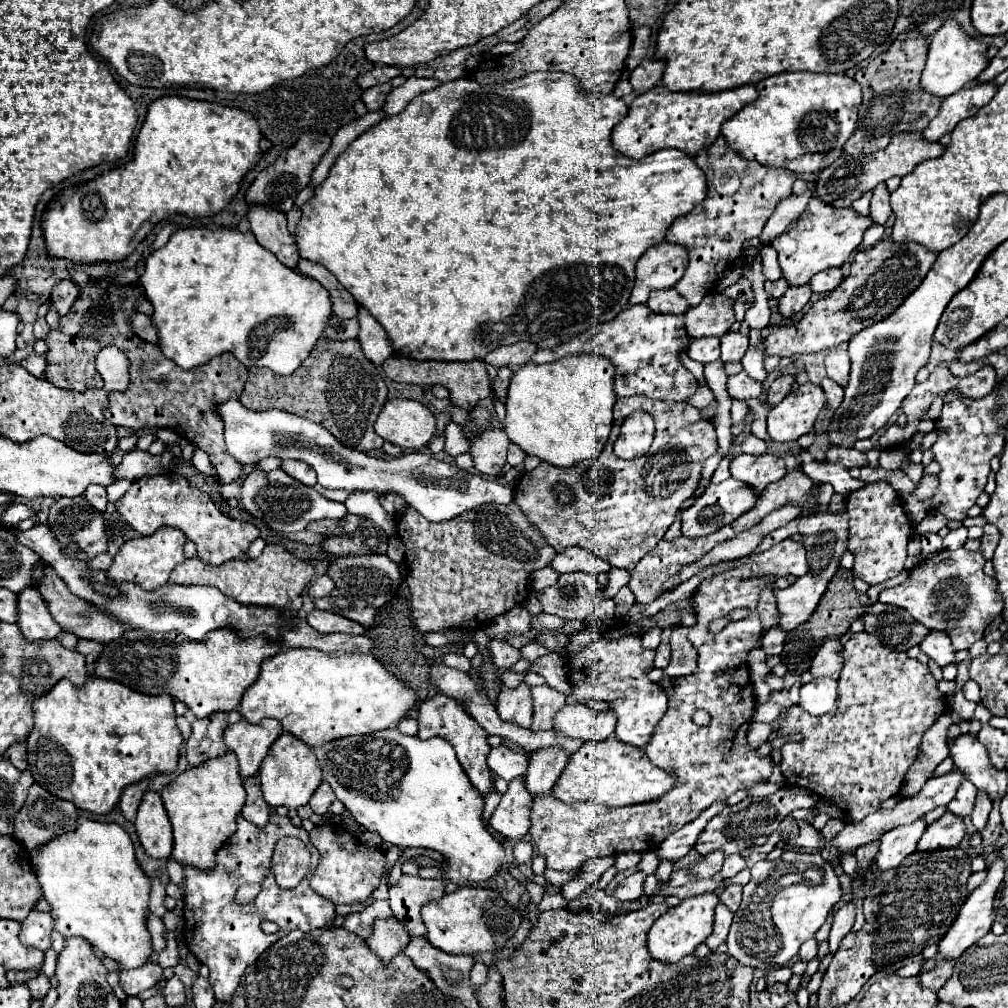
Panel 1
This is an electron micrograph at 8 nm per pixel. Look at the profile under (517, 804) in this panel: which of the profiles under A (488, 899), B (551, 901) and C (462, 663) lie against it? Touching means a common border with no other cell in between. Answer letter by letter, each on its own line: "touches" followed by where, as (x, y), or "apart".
A: apart
B: apart
C: apart

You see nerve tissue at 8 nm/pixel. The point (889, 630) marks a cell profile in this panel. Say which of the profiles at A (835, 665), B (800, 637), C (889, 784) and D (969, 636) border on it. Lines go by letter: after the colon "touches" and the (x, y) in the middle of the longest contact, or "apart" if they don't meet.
A: apart
B: touches (866, 610)
C: touches (883, 644)
D: touches (907, 612)

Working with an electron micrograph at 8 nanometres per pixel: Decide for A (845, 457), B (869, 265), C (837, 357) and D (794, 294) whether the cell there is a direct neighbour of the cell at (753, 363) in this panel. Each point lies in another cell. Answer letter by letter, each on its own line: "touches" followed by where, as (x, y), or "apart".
A: apart
B: touches (764, 347)
C: apart
D: apart

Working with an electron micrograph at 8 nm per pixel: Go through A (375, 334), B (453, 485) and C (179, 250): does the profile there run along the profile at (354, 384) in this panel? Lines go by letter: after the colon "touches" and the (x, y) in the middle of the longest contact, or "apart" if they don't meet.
A: touches (365, 356)
B: touches (305, 418)
C: touches (285, 373)

